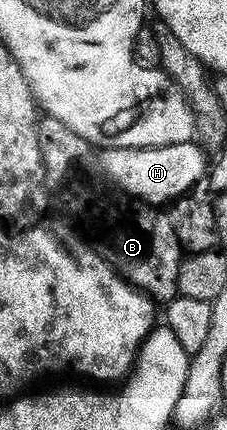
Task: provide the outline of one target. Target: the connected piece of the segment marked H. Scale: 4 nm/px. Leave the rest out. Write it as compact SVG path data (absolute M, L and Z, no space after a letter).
M190 140L166 146L148 146L147 148L102 149L99 157L101 166L114 184L127 192L132 198L154 204L172 204L178 198L186 197L200 182L207 178L206 151L196 141Z

